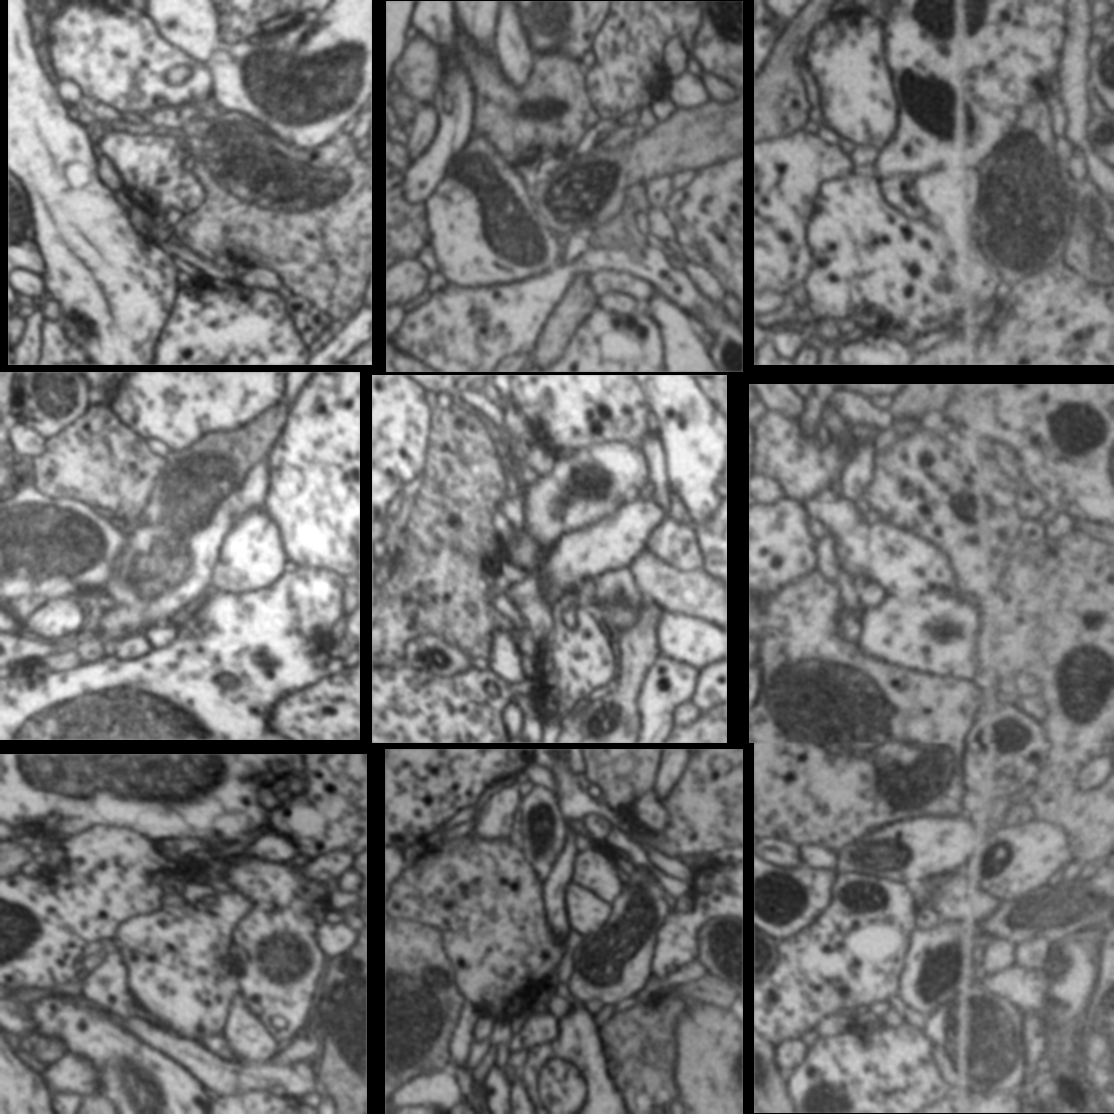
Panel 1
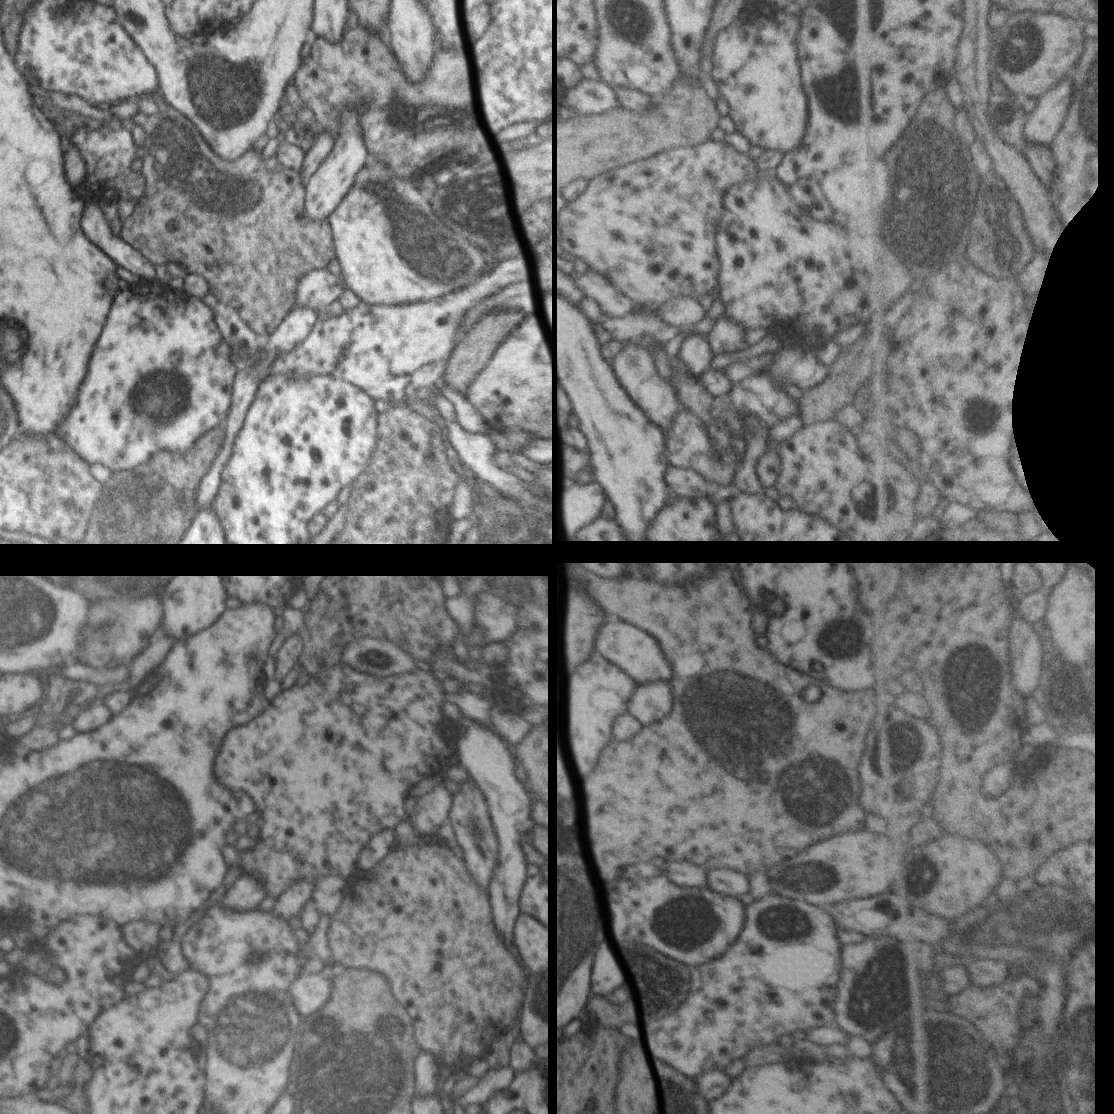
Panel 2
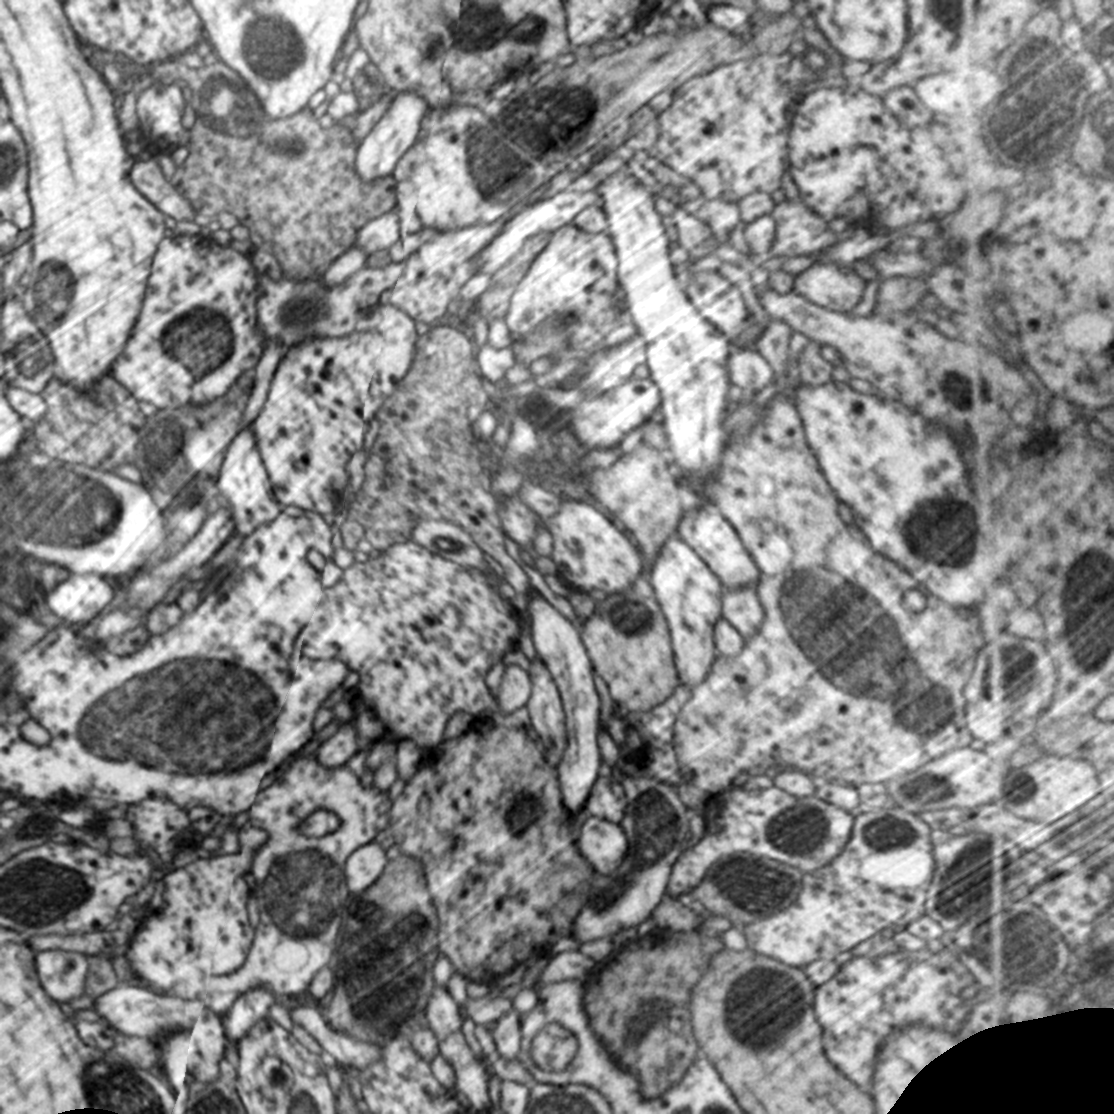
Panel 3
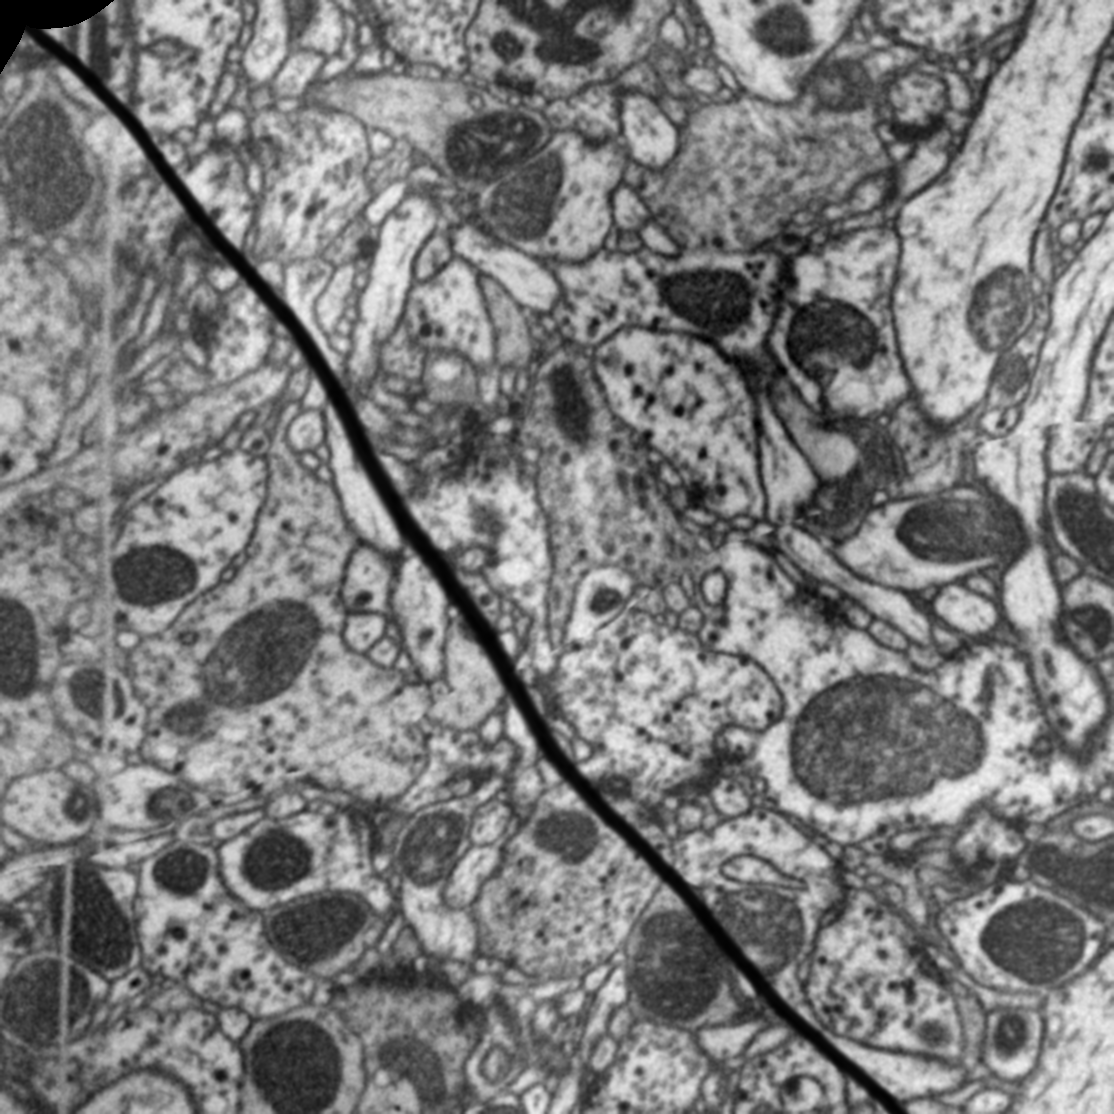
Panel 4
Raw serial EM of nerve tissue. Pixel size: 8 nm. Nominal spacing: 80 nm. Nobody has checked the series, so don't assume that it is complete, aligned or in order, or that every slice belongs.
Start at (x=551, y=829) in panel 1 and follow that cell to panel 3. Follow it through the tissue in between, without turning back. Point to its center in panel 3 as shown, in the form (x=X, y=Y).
(x=548, y=713)

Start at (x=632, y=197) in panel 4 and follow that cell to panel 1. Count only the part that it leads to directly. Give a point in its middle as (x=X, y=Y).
(x=404, y=282)

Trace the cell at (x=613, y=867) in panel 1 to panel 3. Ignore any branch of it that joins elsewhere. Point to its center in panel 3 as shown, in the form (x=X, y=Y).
(x=607, y=800)

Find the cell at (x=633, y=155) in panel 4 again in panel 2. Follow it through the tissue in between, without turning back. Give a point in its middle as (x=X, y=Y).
(x=325, y=189)

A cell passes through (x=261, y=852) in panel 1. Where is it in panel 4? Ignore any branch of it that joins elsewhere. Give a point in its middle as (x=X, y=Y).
(x=730, y=801)

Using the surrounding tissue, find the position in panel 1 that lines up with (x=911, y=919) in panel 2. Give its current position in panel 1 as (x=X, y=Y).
(x=978, y=897)

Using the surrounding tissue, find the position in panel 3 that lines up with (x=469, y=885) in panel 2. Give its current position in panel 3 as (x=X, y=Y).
(x=542, y=779)

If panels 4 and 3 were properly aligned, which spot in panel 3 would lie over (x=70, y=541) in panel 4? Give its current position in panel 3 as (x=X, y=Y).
(x=1020, y=476)

